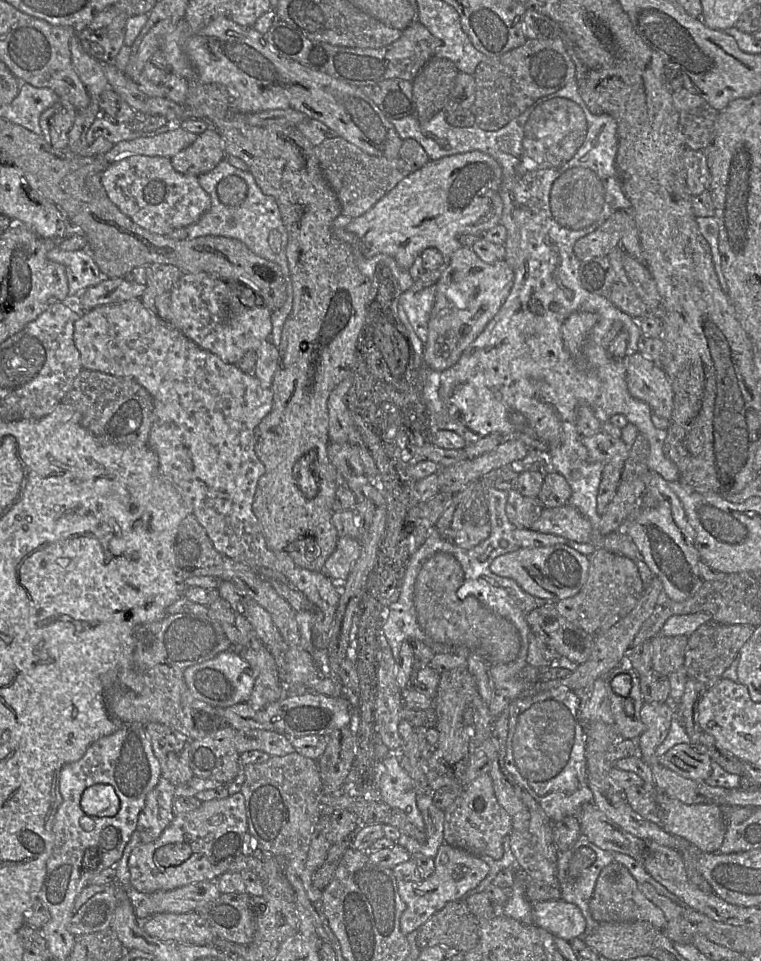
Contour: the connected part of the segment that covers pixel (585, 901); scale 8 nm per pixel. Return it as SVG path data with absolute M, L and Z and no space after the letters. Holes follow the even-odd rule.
M583 835L578 838L571 849L558 851L557 879L560 883L561 900L577 905L586 920L586 930L579 937L581 940L584 940L585 937L593 932L599 925L599 922L597 922L590 913L589 903L601 870L615 861L611 853L611 851L603 850L590 842ZM582 846L592 848L596 854L596 859L594 863L584 869L577 878L570 878L568 876L569 862L574 852Z

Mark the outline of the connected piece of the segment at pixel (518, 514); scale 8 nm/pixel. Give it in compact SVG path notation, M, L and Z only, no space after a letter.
M516 489L508 492L506 515L515 528L530 529L544 508L538 498L523 496Z

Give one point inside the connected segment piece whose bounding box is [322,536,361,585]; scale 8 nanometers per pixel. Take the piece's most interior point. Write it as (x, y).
(338, 566)

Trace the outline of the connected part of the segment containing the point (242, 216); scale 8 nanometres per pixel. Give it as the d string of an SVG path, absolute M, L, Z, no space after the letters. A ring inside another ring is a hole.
M226 156L211 171L198 176L198 181L201 187L210 196L211 204L209 209L197 222L186 227L188 238L213 235L238 239L255 254L267 260L273 261L280 266L281 272L286 281L287 297L284 304L271 314L272 331L270 334L271 342L275 346L279 347L284 323L292 310L293 286L286 254L288 232L283 224L277 201L274 197L266 195L262 192L253 175L249 171L237 169L228 162ZM230 175L237 175L241 177L248 186L245 200L237 206L229 206L222 203L217 192L218 183L223 178Z

